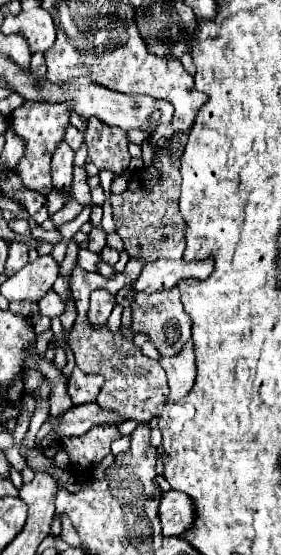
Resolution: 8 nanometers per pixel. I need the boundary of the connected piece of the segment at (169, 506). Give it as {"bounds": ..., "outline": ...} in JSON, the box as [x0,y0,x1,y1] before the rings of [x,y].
{"bounds":[159,491,193,537],"outline":[[[167,491],[161,495],[159,503],[161,533],[165,537],[179,537],[181,531],[193,525],[193,501],[181,491]]]}

